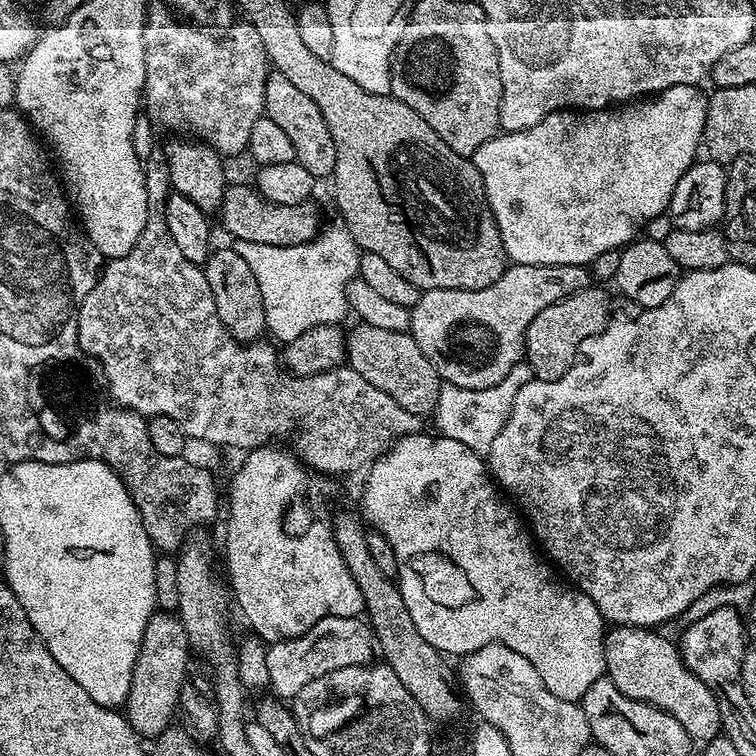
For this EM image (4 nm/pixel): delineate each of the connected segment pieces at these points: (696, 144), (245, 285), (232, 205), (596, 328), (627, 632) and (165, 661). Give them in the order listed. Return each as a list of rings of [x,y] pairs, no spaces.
[[[695,84],[670,86],[664,92],[653,95],[651,98],[637,98],[611,108],[598,108],[595,110],[565,110],[555,112],[538,126],[530,126],[521,132],[504,132],[498,134],[490,142],[486,142],[476,152],[474,163],[478,174],[482,174],[482,182],[488,199],[488,209],[496,220],[500,237],[504,243],[505,257],[514,264],[583,264],[591,265],[598,254],[606,254],[606,250],[623,249],[637,239],[636,232],[643,229],[655,218],[665,215],[670,198],[674,194],[674,186],[686,174],[691,164],[697,163],[698,155],[704,139],[706,126],[706,110],[708,109],[708,96],[700,93],[701,89]]]
[[[235,247],[219,248],[209,252],[208,261],[202,266],[206,282],[210,282],[214,306],[218,310],[222,326],[226,326],[229,334],[239,343],[250,344],[261,339],[266,332],[262,290],[258,290],[258,278],[254,278],[254,270],[246,266],[246,258],[242,258]]]
[[[229,183],[218,209],[220,224],[233,241],[262,242],[266,246],[308,244],[321,231],[320,216],[312,202],[303,204],[272,204],[255,187]]]
[[[590,286],[586,290],[578,290],[578,294],[570,294],[554,302],[554,306],[546,306],[546,310],[530,322],[524,335],[524,356],[535,379],[562,378],[562,374],[569,372],[580,356],[582,342],[586,342],[586,338],[594,338],[594,334],[602,334],[602,330],[608,327],[613,315],[612,304],[600,288],[603,287]]]
[[[616,626],[605,635],[604,638],[604,670],[608,679],[626,694],[626,698],[634,698],[643,704],[654,706],[670,718],[674,718],[682,725],[682,730],[690,734],[690,738],[697,745],[703,746],[722,732],[722,714],[718,710],[718,698],[702,678],[698,678],[684,664],[684,658],[680,655],[680,649],[663,636],[663,631],[650,628],[626,628]]]
[[[159,610],[153,612],[142,634],[142,646],[134,662],[130,694],[126,701],[128,725],[137,736],[157,738],[173,723],[172,715],[175,717],[180,707],[180,691],[189,679],[188,655],[190,649],[186,630],[179,615]]]

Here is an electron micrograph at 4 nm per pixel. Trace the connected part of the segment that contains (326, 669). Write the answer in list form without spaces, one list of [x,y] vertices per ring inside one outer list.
[[[327,616],[314,626],[310,626],[310,630],[306,630],[306,634],[302,634],[298,638],[283,640],[269,647],[266,654],[266,670],[270,670],[268,682],[271,691],[277,692],[273,692],[277,697],[295,698],[302,690],[302,686],[310,686],[310,682],[314,682],[314,678],[328,676],[334,670],[342,670],[346,666],[373,663],[376,651],[376,641],[372,635],[372,629],[363,619],[354,616]]]

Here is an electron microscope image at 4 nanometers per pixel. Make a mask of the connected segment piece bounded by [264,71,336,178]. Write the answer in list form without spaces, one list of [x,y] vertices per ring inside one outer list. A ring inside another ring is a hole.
[[[273,71],[266,82],[264,115],[278,122],[278,126],[282,126],[282,130],[289,135],[290,142],[294,145],[296,163],[310,170],[313,178],[331,177],[336,165],[334,138],[330,138],[330,126],[326,126],[326,118],[322,118],[322,110],[318,110],[314,98],[302,94],[302,90],[293,86],[290,78],[286,78],[281,72]]]

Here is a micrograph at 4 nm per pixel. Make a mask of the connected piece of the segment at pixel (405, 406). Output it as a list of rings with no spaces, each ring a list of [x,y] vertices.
[[[362,322],[354,326],[347,333],[347,365],[362,374],[366,382],[390,394],[390,398],[394,398],[402,410],[410,410],[410,414],[421,418],[431,417],[436,411],[442,381],[436,368],[414,342],[411,333],[383,330]]]

